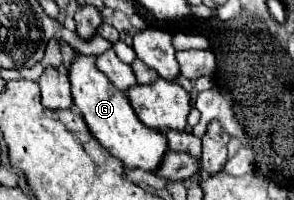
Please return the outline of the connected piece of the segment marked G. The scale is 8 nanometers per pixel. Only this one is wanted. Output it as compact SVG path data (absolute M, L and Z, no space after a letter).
M76 53L76 57L72 59L72 65L68 69L68 77L72 83L74 105L82 113L84 123L88 125L94 139L112 157L118 157L128 169L140 167L144 171L154 171L166 151L166 135L138 123L138 117L128 103L128 97L122 95L110 83L110 79L106 79L106 75L96 67L96 55Z

